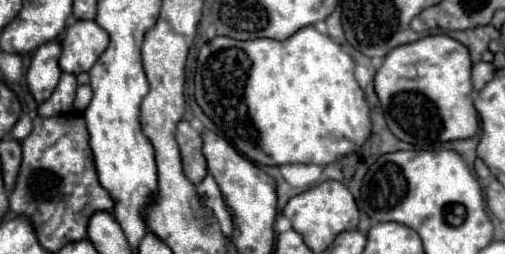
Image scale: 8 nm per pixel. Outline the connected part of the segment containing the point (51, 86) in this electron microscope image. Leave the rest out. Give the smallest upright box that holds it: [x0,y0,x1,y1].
[27,38,61,104]

